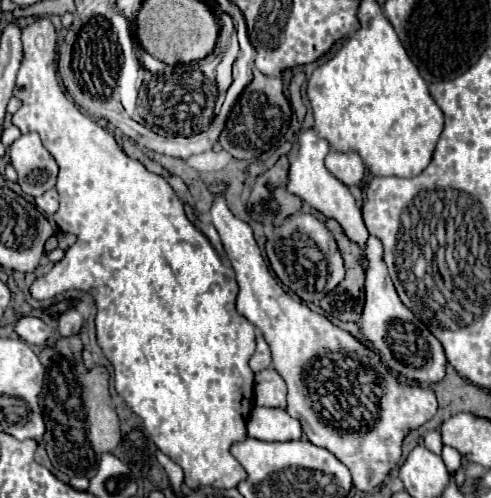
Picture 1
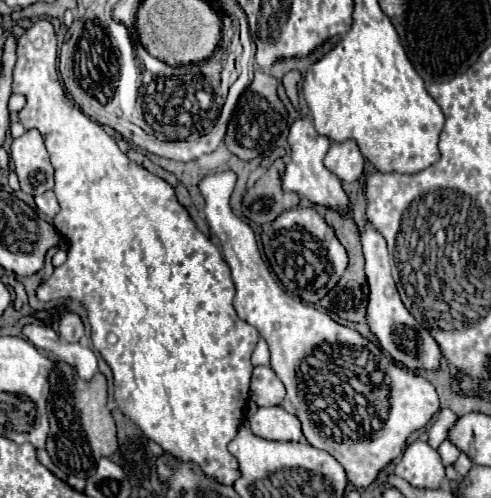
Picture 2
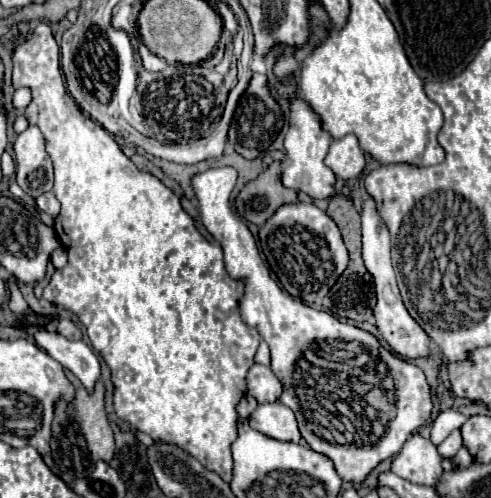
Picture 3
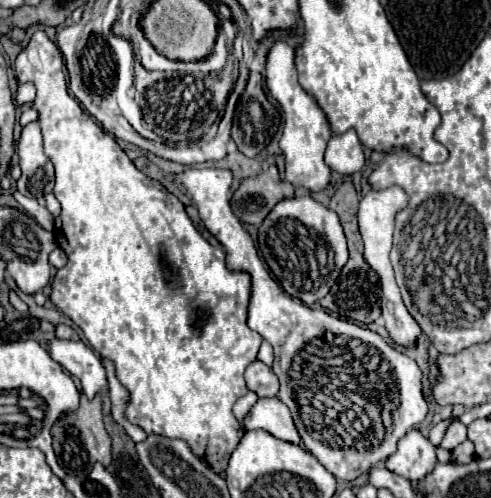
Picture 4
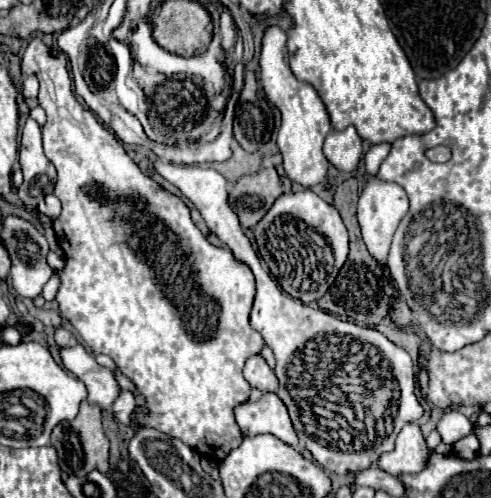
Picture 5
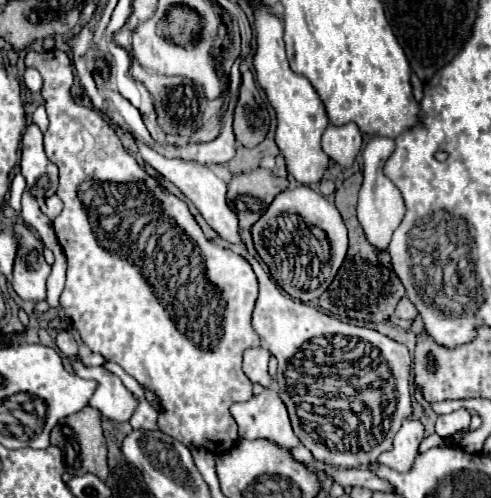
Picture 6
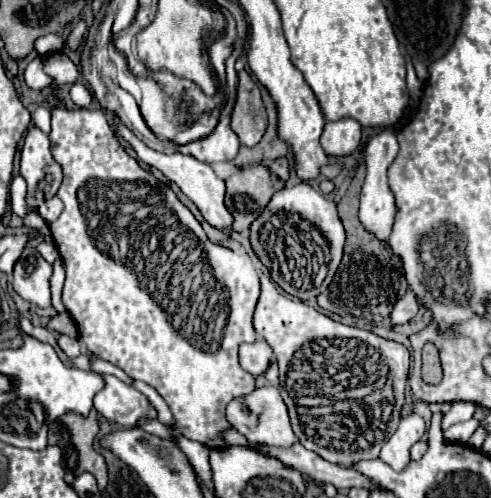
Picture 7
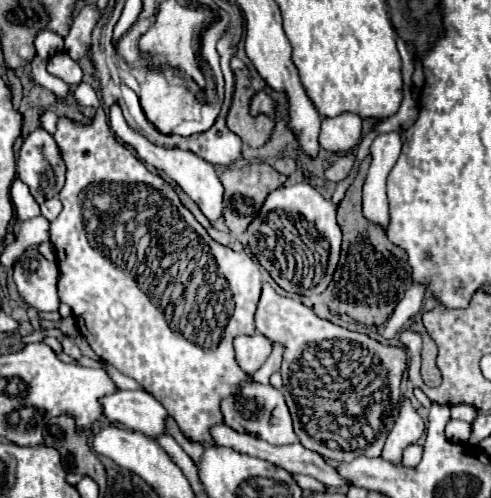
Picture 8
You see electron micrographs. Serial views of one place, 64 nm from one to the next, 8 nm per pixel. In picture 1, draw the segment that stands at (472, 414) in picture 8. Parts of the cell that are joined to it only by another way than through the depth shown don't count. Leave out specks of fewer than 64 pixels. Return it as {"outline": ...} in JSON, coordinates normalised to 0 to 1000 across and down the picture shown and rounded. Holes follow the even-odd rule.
{"outline":[[[904,896],[900,924],[904,924],[908,940],[916,944],[916,952],[929,952],[941,940],[941,916],[925,900],[916,900],[916,896]]]}

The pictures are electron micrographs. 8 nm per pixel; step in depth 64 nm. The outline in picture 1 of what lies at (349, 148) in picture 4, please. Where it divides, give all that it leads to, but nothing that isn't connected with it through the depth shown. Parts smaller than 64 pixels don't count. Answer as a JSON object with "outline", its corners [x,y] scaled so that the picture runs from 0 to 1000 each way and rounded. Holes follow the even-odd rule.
{"outline":[[[672,301],[664,313],[664,337],[705,373],[733,373],[741,361],[741,329],[725,305]]]}

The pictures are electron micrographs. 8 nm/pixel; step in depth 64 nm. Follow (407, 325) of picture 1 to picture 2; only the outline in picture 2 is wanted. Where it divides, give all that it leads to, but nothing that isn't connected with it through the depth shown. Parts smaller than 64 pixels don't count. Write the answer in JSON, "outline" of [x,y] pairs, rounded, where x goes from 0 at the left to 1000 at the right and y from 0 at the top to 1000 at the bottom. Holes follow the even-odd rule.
{"outline":[[[745,450],[741,466],[737,466],[737,494],[741,494],[741,518],[745,518],[745,558],[749,558],[749,574],[754,574],[745,647],[749,647],[754,667],[770,679],[774,703],[790,719],[798,719],[807,731],[815,731],[831,743],[892,743],[896,719],[900,719],[896,695],[888,691],[888,683],[876,675],[872,663],[851,655],[843,635],[819,610],[807,570],[794,550],[786,482]],[[794,671],[798,671],[798,679],[794,679]]]}

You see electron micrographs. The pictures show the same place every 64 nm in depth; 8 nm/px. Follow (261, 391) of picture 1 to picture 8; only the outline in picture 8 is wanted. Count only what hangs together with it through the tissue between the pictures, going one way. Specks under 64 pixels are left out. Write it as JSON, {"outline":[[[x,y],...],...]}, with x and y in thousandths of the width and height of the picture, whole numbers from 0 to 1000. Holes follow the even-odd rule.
{"outline":[[[534,671],[485,675],[477,683],[477,699],[481,699],[481,727],[501,751],[517,751],[554,707],[550,683],[538,679]]]}

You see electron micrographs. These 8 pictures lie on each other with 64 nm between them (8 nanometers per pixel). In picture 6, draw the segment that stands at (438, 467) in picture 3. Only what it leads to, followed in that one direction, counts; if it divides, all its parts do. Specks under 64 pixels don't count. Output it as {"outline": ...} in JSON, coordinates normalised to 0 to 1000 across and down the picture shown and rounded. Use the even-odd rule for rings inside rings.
{"outline":[[[827,843],[802,876],[802,900],[778,908],[770,916],[770,928],[807,948],[831,948],[831,940],[839,940],[843,924],[851,920],[851,896],[859,888],[859,876],[864,855],[851,843]]]}

